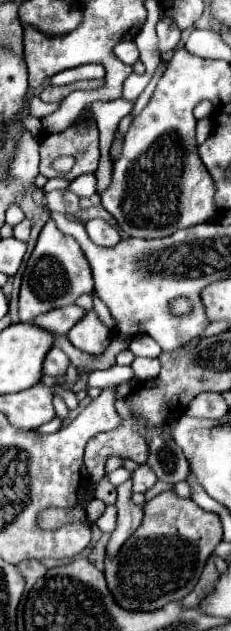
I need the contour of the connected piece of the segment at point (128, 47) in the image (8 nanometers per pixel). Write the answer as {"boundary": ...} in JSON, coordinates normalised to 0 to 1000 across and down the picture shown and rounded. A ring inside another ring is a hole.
{"boundary":[[[524,67],[524,70],[506,70],[498,73],[498,89],[532,101],[576,105],[593,98],[593,73],[584,73],[584,67]]]}

